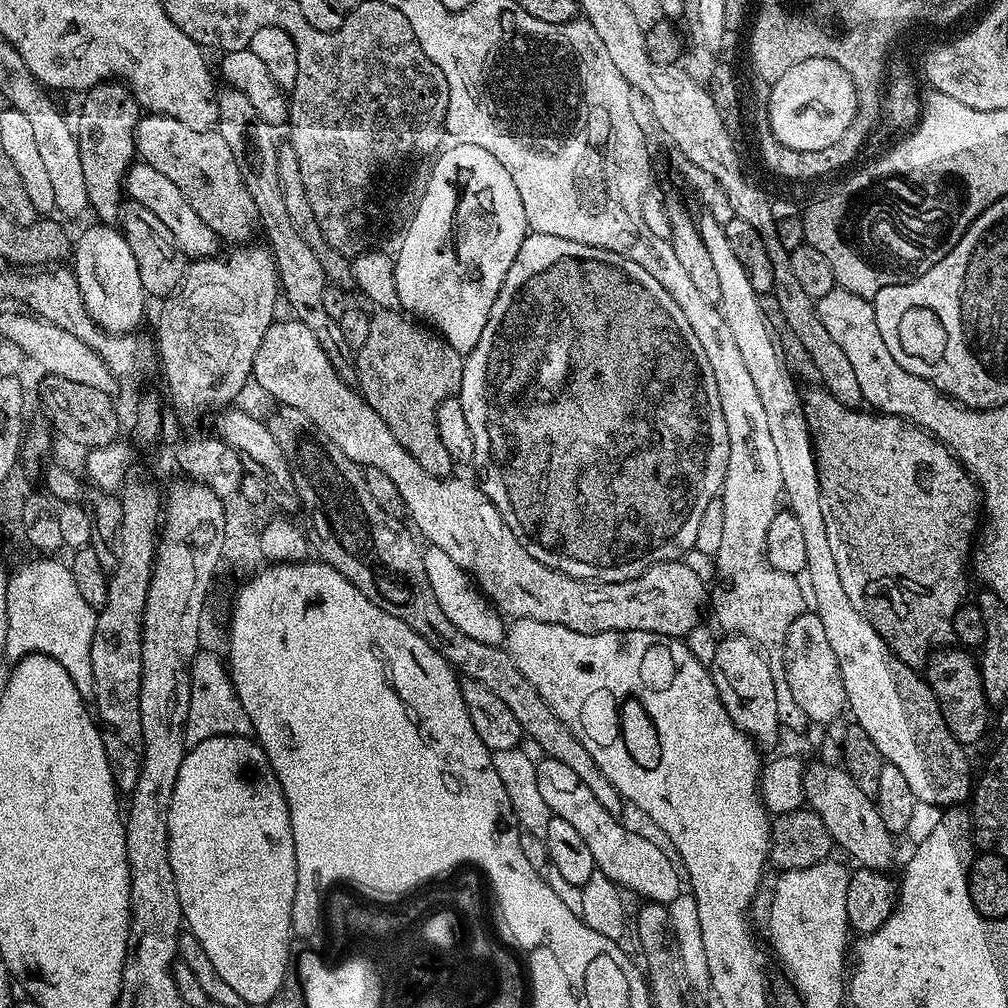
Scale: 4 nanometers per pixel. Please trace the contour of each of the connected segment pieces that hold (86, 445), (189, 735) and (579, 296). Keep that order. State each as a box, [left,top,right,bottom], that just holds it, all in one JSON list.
[[40,375,121,450],[184,650,253,745],[458,231,730,584]]

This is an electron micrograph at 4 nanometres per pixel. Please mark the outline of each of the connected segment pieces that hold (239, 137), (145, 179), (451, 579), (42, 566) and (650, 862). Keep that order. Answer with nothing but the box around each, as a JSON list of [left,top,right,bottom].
[[216,87,356,382],[124,162,221,258],[423,545,506,647],[3,558,97,697],[536,758,682,904]]

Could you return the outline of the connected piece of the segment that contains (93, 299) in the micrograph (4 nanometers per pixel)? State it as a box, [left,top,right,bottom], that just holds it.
[72,222,148,335]

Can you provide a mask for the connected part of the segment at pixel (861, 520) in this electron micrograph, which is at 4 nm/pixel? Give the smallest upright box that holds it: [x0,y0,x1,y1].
[804,386,982,669]

